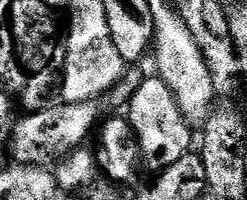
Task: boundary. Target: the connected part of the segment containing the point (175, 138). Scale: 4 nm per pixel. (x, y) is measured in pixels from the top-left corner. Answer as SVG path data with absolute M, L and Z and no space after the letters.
M158 78L144 79L140 83L137 94L133 94L129 105L129 119L139 140L139 154L146 167L148 164L154 170L168 168L177 162L177 158L192 151L193 129L185 122L173 94L169 94L169 86L165 86L165 82Z

